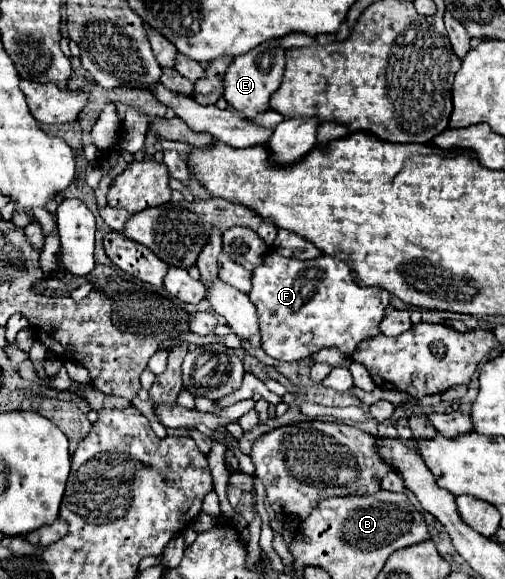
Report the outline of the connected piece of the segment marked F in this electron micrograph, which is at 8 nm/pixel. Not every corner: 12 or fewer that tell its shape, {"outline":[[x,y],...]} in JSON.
{"outline":[[331,255],[253,269],[261,349],[297,361],[379,335],[389,293]]}

